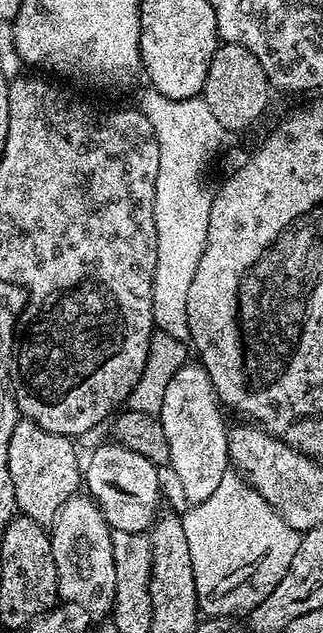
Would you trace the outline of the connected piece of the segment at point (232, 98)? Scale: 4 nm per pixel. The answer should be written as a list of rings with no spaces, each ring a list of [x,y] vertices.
[[[220,43],[213,54],[213,62],[209,62],[209,74],[205,78],[201,96],[213,110],[213,117],[221,122],[228,133],[235,134],[250,124],[255,124],[263,116],[267,103],[271,100],[273,89],[267,80],[265,70],[245,46]]]

